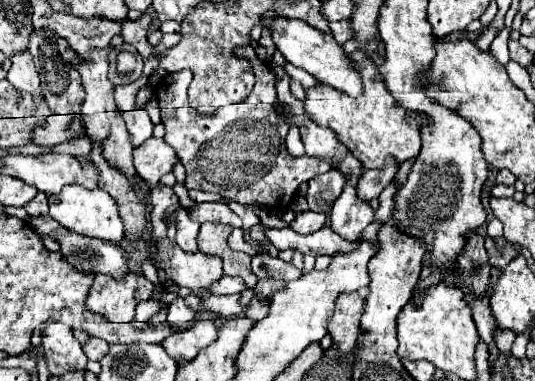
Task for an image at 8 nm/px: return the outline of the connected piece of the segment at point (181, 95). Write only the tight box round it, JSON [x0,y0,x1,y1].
[155,46,331,208]

